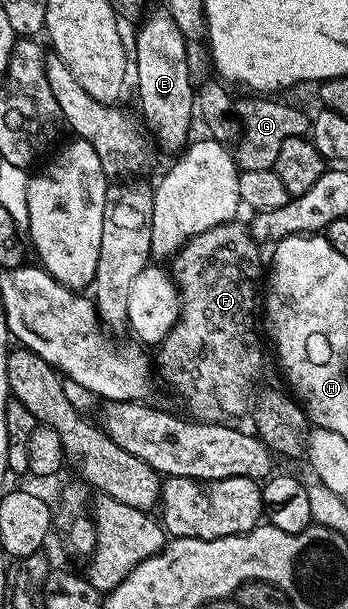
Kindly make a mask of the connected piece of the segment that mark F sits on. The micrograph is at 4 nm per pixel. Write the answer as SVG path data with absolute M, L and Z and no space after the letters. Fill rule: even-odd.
M237 220L223 222L217 227L188 239L181 249L172 255L171 277L177 284L181 296L181 315L169 329L169 335L156 347L155 366L173 385L175 393L185 405L184 413L199 422L229 424L233 418L250 413L255 398L253 385L261 378L265 366L265 354L261 351L261 338L257 335L259 326L259 294L257 281L261 278L261 250L258 239L248 225L240 226Z

